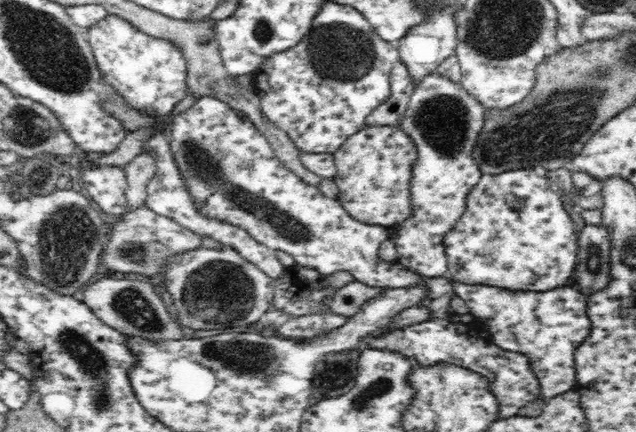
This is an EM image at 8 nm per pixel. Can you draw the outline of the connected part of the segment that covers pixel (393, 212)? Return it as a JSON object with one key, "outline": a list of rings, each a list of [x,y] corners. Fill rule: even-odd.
{"outline":[[[398,126],[358,130],[333,153],[337,167],[333,180],[339,189],[337,199],[354,219],[389,229],[410,217],[410,167],[416,157],[414,142]]]}

